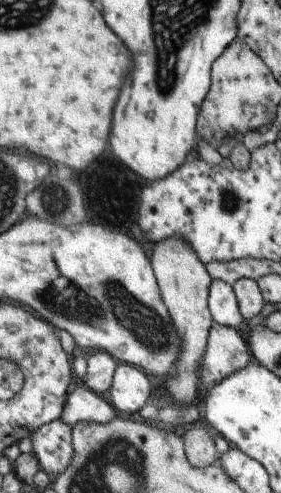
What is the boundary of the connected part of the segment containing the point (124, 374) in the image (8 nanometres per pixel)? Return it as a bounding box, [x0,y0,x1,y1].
[107,363,152,417]

